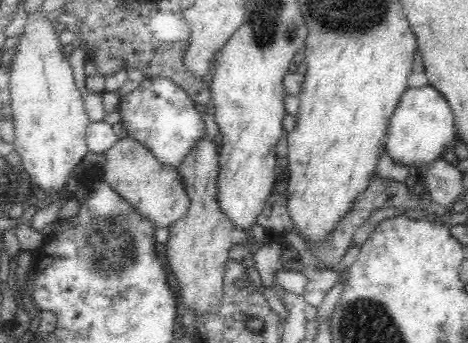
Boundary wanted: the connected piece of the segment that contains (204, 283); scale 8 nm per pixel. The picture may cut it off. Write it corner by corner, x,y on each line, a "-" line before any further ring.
204,136
193,150
183,159
181,166
177,167
178,174
182,178
182,186
190,198
188,213
178,222
168,227
168,239
166,243
166,259
168,271
170,272
172,283
176,283
180,292
180,301
186,310
194,311
195,317
202,315
214,315
222,307
222,297
225,287
226,262
228,261
228,251
232,243
232,222
228,222
226,214
220,212
218,202
216,202
216,177
218,177
218,146

